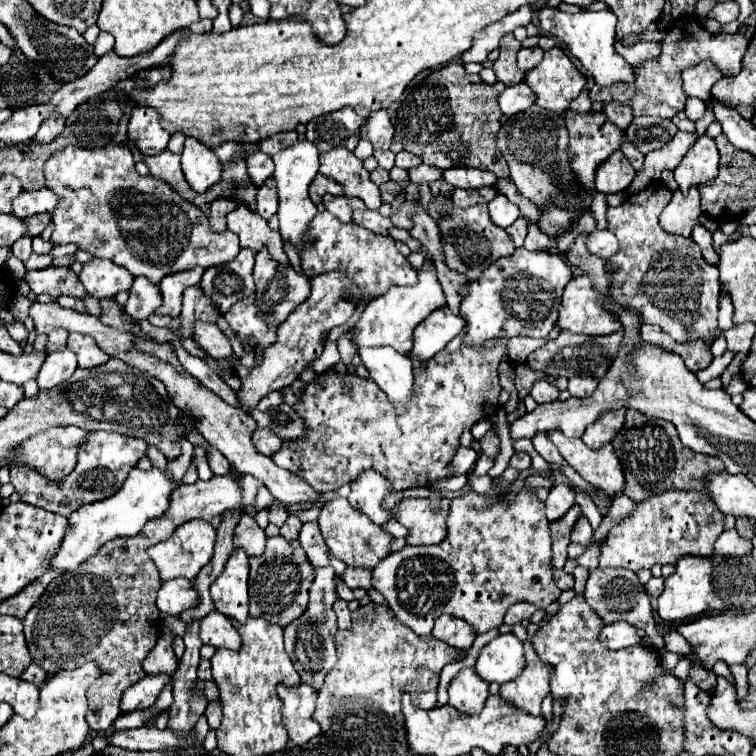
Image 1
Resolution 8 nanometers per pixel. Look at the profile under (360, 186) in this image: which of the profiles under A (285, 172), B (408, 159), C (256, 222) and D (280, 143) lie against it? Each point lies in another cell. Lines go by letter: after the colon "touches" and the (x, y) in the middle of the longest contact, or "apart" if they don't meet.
A: touches (319, 162)
B: apart
C: apart
D: apart

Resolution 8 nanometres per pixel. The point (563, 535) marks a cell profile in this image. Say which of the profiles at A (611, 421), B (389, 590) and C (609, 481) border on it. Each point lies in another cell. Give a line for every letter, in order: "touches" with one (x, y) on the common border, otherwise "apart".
A: apart
B: touches (550, 545)
C: apart

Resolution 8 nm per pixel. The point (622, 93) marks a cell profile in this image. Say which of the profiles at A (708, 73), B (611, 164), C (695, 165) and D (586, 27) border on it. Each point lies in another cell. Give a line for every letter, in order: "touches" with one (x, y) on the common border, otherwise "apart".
A: touches (696, 65)
B: apart
C: apart
D: touches (619, 81)

